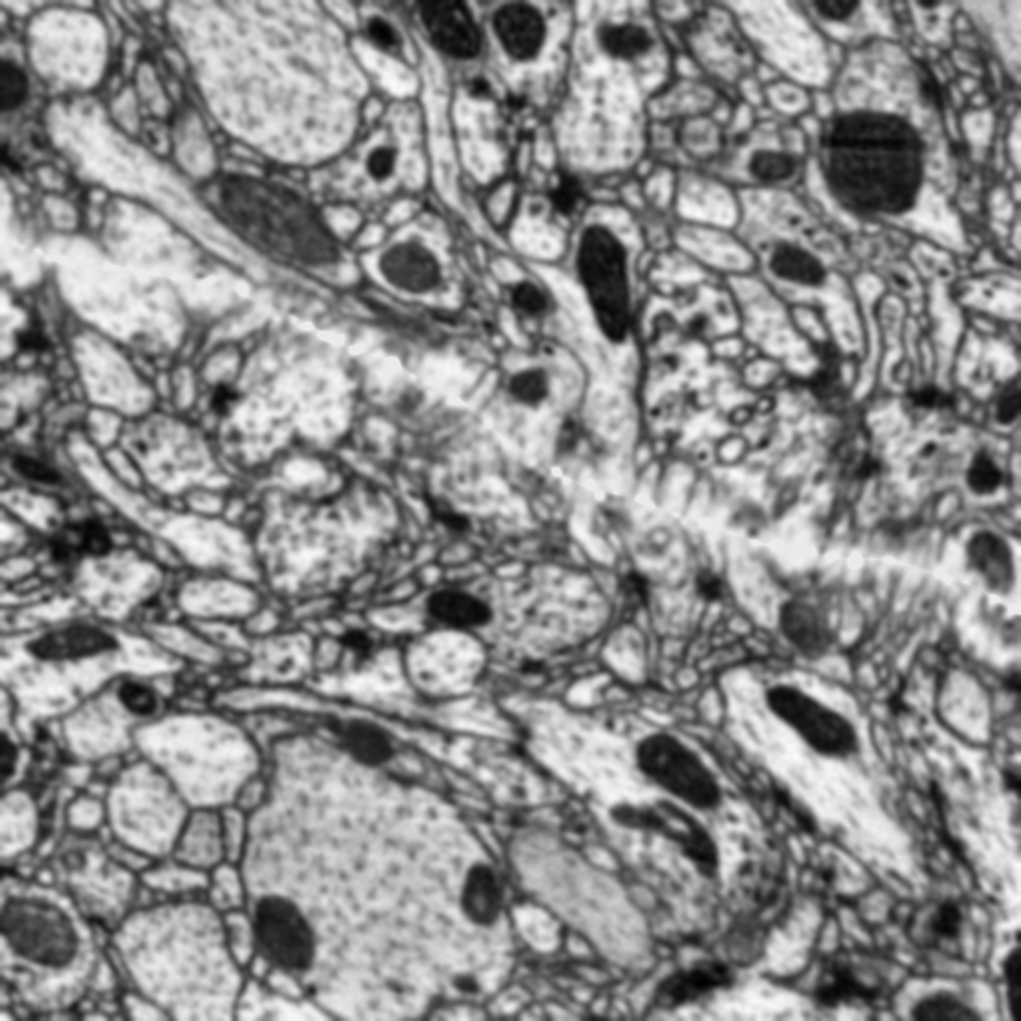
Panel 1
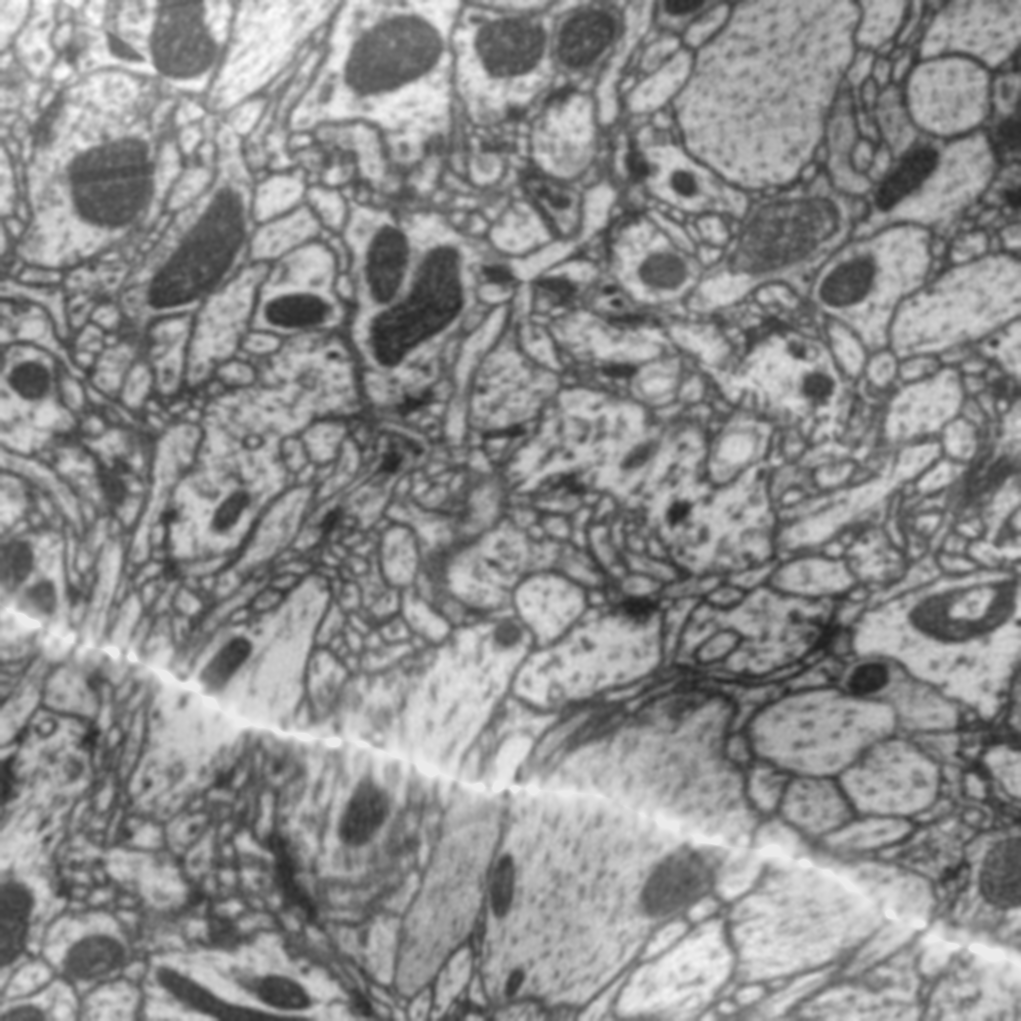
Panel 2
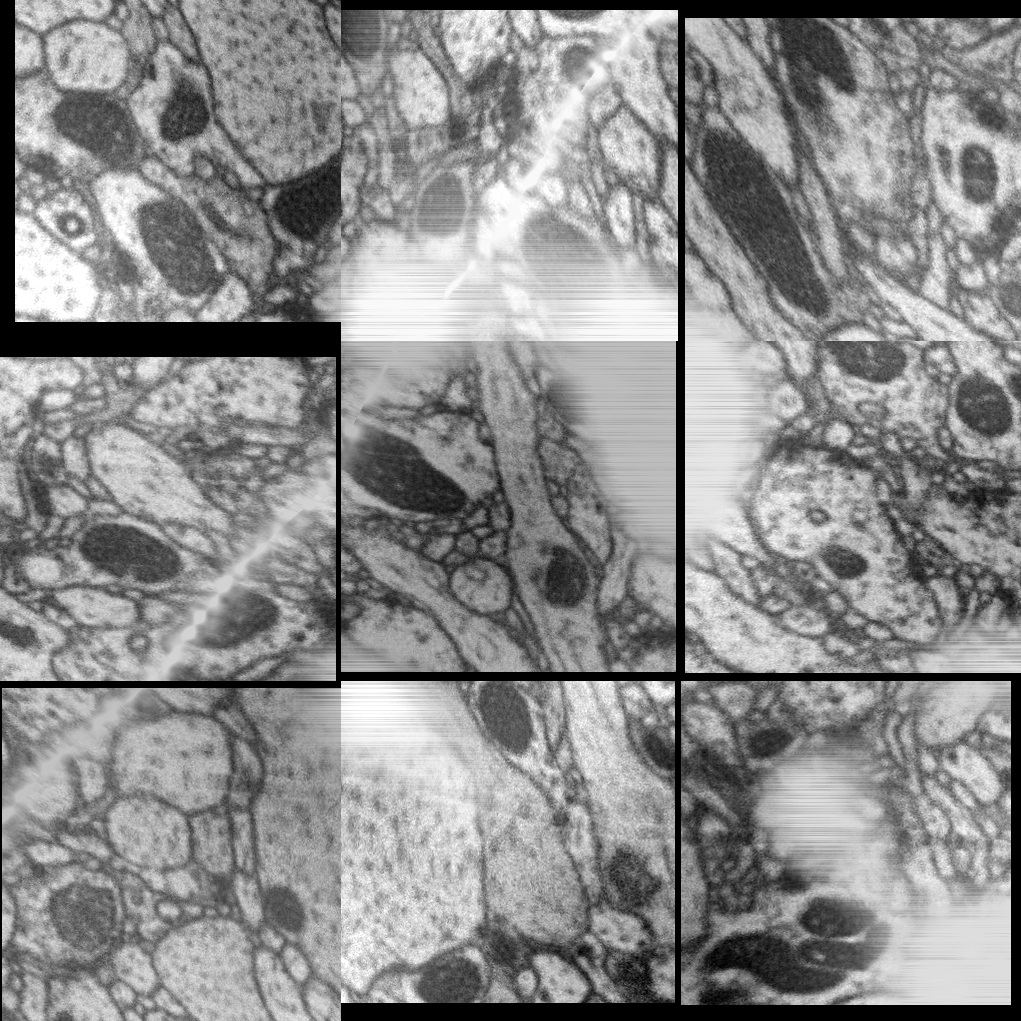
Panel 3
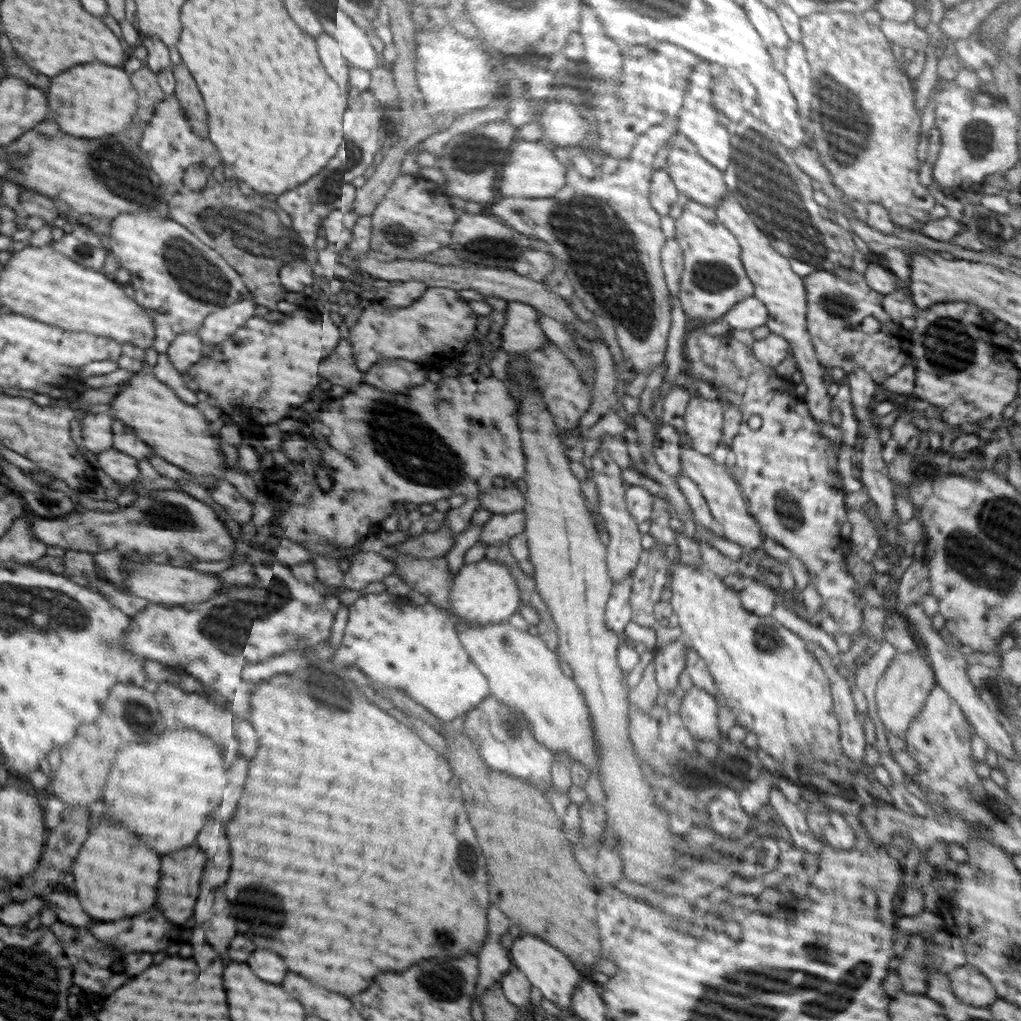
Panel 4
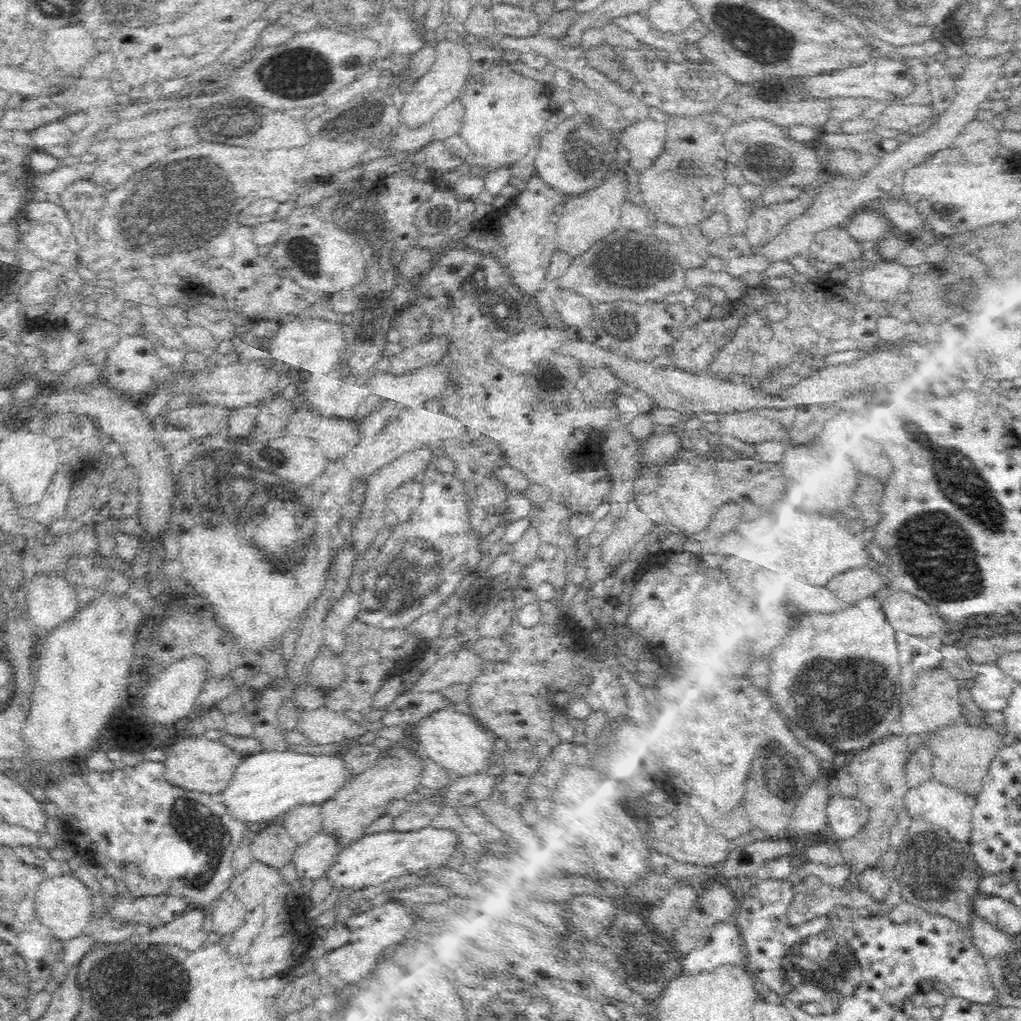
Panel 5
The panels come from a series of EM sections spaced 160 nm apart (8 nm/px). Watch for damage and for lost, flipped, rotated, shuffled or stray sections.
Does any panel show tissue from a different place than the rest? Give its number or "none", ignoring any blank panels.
5

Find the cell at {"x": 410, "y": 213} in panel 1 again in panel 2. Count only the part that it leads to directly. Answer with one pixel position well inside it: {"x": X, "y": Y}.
{"x": 672, "y": 228}

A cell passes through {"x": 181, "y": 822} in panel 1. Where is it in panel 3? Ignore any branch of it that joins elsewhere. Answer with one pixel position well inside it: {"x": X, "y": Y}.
{"x": 144, "y": 832}

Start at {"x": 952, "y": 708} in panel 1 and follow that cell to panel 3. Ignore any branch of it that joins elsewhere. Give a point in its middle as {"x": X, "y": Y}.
{"x": 952, "y": 710}

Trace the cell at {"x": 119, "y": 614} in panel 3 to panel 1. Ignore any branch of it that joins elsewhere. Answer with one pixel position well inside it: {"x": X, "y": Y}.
{"x": 203, "y": 598}

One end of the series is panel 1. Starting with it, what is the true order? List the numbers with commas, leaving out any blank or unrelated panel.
1, 2, 4, 3

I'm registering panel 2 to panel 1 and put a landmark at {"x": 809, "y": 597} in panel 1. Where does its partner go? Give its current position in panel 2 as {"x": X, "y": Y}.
{"x": 210, "y": 566}

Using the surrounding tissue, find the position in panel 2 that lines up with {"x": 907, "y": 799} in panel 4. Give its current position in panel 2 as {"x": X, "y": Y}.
{"x": 89, "y": 802}

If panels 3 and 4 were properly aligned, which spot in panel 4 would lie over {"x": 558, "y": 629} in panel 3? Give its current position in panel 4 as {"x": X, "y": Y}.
{"x": 577, "y": 625}

